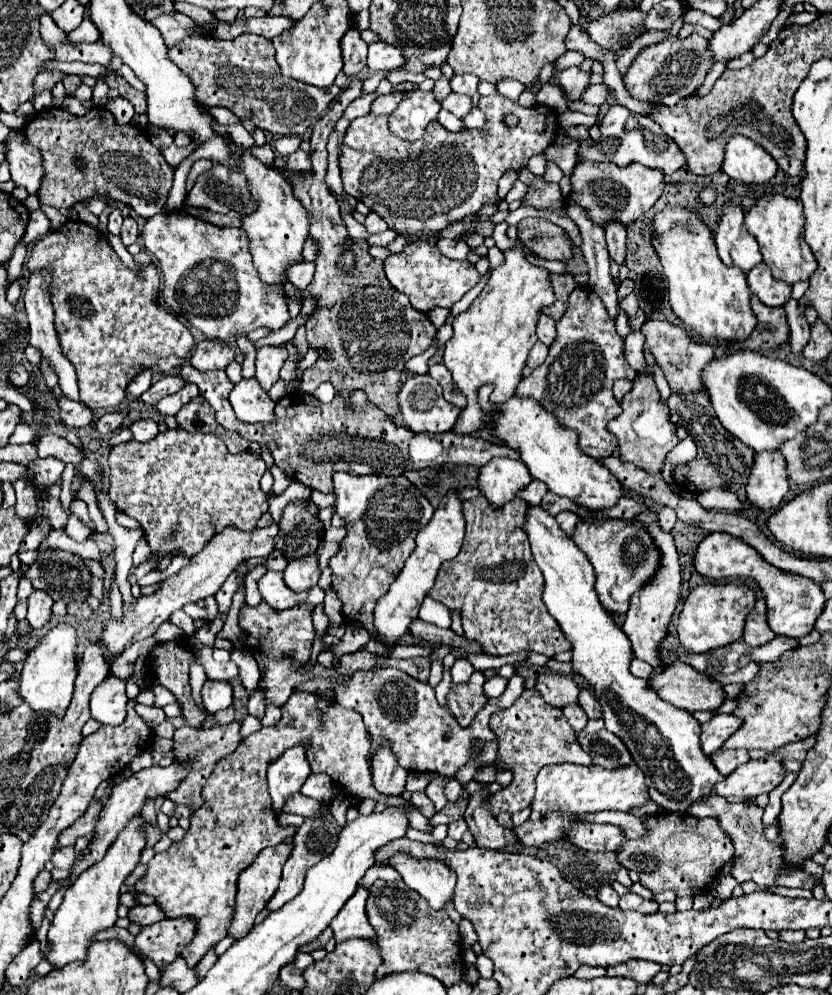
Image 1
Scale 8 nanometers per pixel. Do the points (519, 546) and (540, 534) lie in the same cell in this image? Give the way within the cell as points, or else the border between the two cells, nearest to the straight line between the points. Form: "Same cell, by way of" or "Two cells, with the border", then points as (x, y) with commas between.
Two cells, with the border (530, 506), (524, 529), (528, 534), (533, 558), (544, 576), (543, 602), (545, 602), (547, 610), (554, 618)

